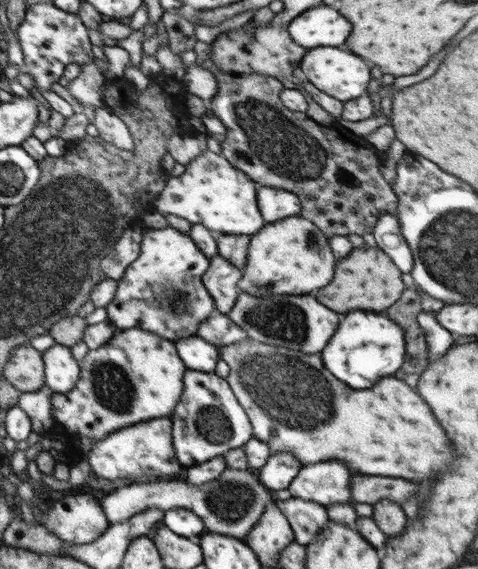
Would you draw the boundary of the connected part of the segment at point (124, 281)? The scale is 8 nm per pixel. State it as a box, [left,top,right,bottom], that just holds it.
[104,226,216,341]

